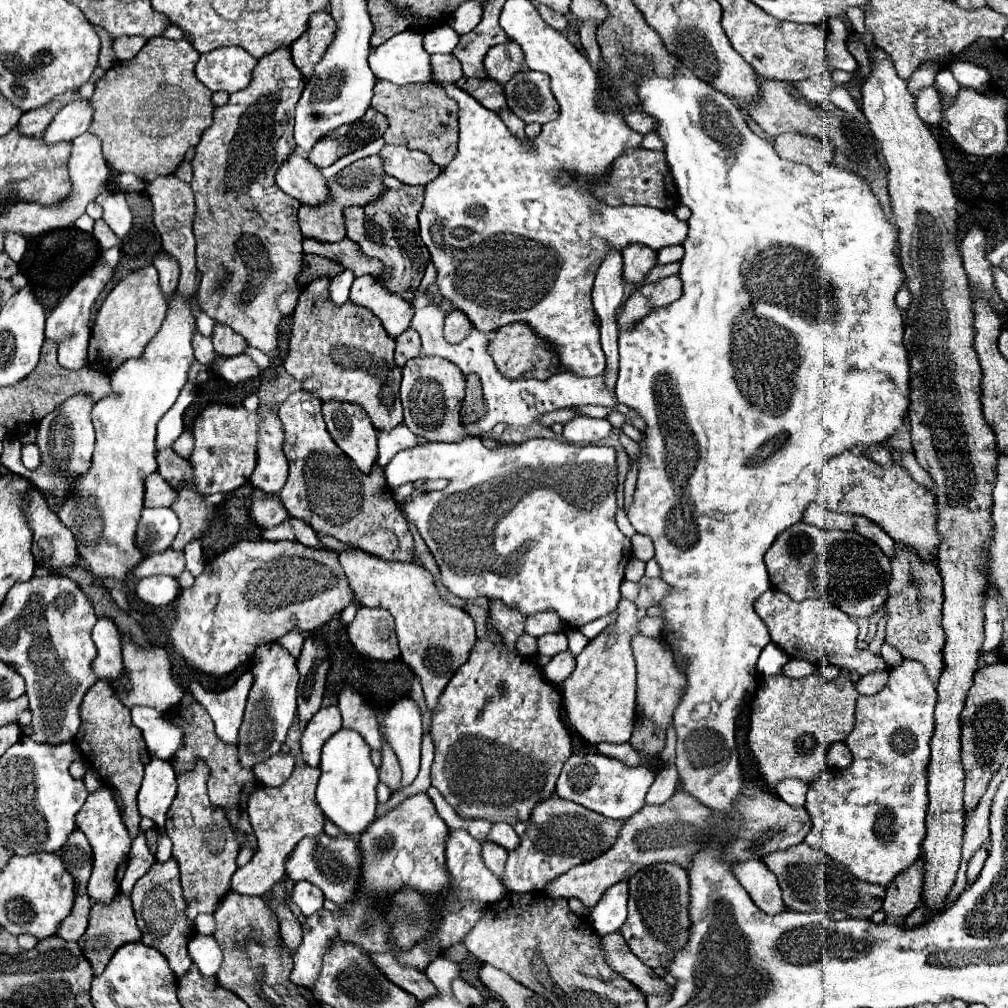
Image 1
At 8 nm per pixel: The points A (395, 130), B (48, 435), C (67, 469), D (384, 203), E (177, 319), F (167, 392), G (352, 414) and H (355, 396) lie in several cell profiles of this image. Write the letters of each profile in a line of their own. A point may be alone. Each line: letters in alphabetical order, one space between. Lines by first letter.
A
B C
D
E F
G
H

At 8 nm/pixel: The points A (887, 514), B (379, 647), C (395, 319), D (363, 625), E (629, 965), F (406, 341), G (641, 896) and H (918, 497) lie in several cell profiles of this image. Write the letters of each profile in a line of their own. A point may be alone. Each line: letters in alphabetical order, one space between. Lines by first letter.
A H
B D
C
E
F
G

